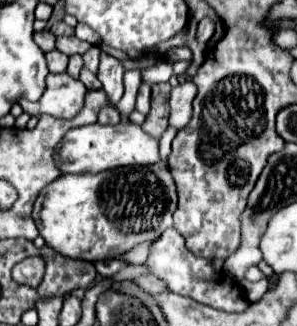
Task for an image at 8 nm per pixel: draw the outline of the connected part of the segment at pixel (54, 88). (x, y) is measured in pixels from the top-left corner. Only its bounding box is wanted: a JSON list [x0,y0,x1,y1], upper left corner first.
[21,73,87,119]

